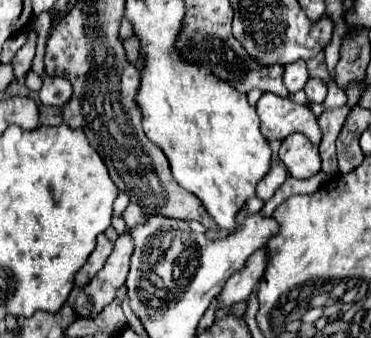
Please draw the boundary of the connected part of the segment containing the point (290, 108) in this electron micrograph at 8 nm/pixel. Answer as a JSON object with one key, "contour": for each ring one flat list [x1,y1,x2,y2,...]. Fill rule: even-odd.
{"contour":[[263,93,255,109,261,119,261,133,267,141,283,141,287,135,299,131,319,145,321,129,315,115,305,105,299,105,293,99,281,99,273,93]]}

